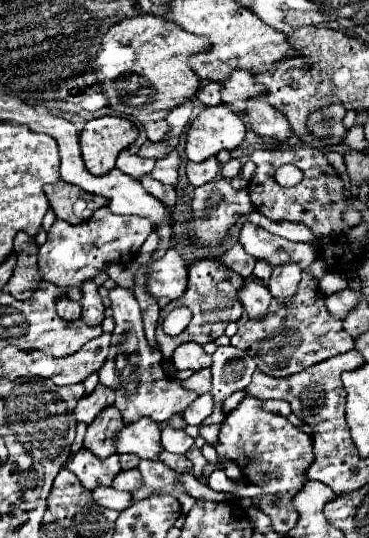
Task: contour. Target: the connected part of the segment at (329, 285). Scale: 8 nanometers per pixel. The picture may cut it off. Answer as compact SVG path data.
M326 273L324 279L320 279L320 289L322 291L340 291L346 287L346 277L340 273Z

